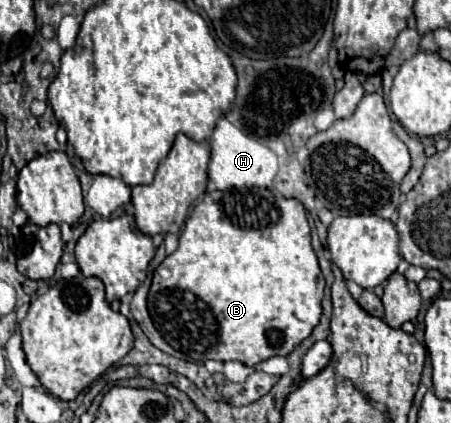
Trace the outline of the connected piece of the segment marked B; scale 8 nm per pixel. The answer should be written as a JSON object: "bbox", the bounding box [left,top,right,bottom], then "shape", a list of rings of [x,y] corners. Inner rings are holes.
{"bbox":[147,188,325,368],"shape":[[[243,188],[243,190],[233,190],[231,192],[209,192],[203,196],[203,200],[193,208],[189,220],[185,222],[185,228],[179,236],[179,248],[167,256],[153,273],[153,280],[147,298],[147,308],[153,318],[155,328],[161,332],[165,342],[173,346],[175,350],[183,352],[187,358],[195,362],[205,362],[205,360],[239,360],[245,366],[253,368],[255,364],[271,358],[271,356],[287,356],[311,330],[319,324],[321,318],[321,300],[323,300],[323,288],[325,280],[317,264],[317,256],[311,248],[311,232],[309,232],[309,222],[307,222],[307,212],[299,200],[293,198],[283,198],[275,196],[267,188]]]}

